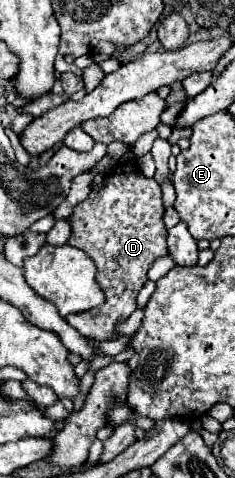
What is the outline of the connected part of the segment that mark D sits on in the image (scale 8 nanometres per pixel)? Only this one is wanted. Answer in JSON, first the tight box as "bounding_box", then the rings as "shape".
{"bounding_box":[65,163,167,339],"shape":[[[121,163],[107,175],[105,189],[91,191],[89,197],[73,209],[73,215],[69,217],[73,229],[69,245],[79,247],[93,257],[99,269],[97,281],[107,297],[99,309],[65,317],[65,321],[85,339],[117,339],[117,323],[127,321],[129,315],[137,309],[137,295],[147,281],[149,267],[167,251],[163,211],[159,183],[155,179],[147,179],[135,163]]]}

